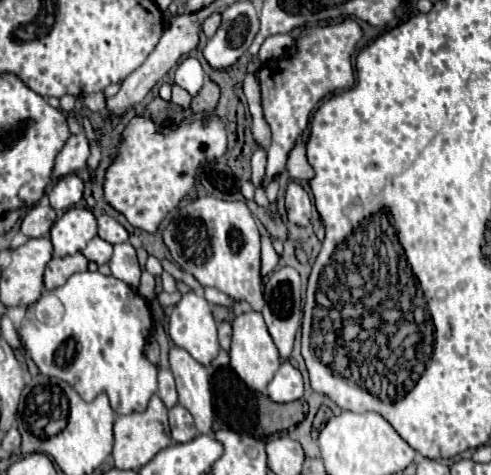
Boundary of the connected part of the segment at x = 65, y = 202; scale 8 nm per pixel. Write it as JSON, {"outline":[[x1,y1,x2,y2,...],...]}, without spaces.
{"outline":[[70,173,66,177,60,177,54,187,48,189,48,199,54,211,66,211,74,207,78,201,82,201,84,183,76,173]]}

